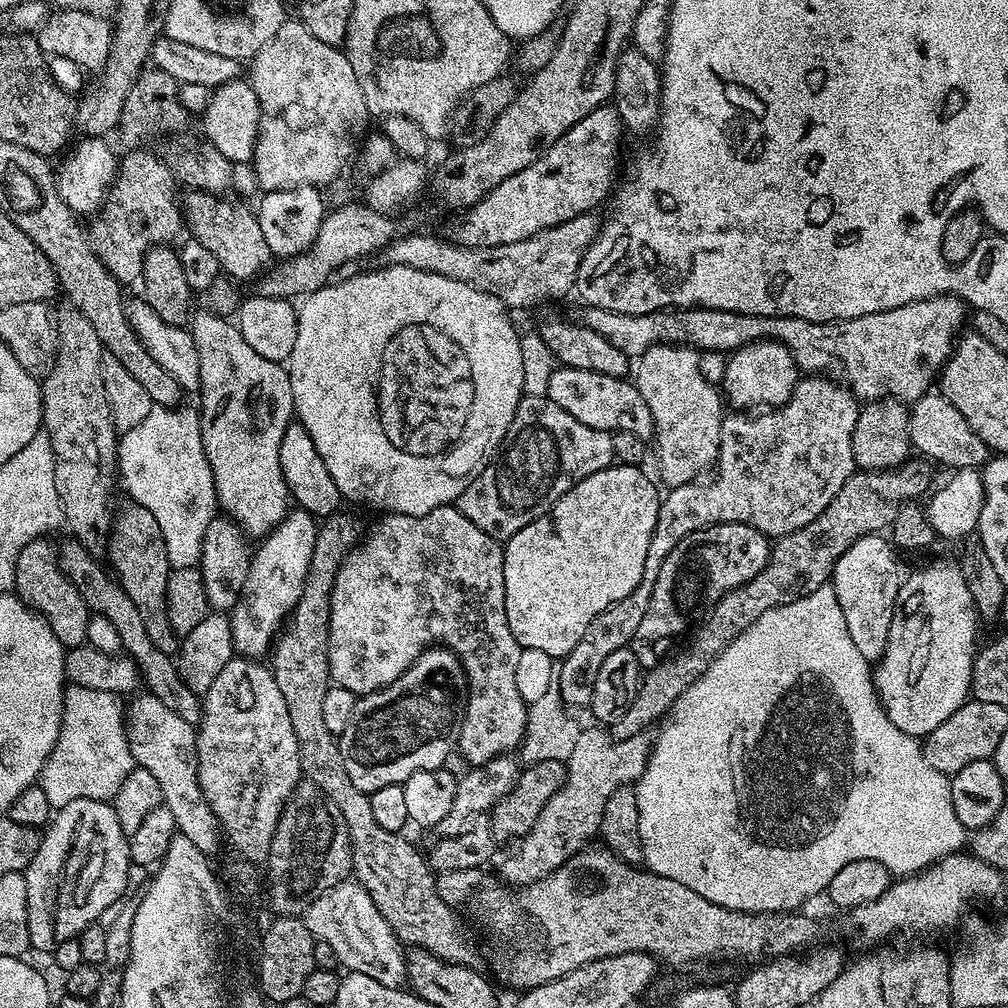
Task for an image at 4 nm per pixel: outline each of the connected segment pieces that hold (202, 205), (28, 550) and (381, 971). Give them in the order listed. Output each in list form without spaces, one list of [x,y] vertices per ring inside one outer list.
[[[188,190],[185,193],[182,196],[182,211],[187,227],[190,232],[192,228],[191,235],[195,240],[213,251],[214,258],[218,258],[220,263],[221,273],[236,282],[252,280],[256,275],[259,277],[274,258],[270,246],[266,246],[259,215],[244,204],[231,204],[224,200],[228,198],[210,192]]]
[[[48,538],[31,540],[26,542],[26,546],[22,546],[16,563],[14,592],[48,623],[65,649],[78,648],[85,643],[89,606],[80,591],[68,581],[67,574],[61,570],[57,545],[52,545]]]
[[[345,882],[326,890],[326,894],[314,898],[302,919],[312,936],[334,946],[334,954],[338,954],[341,965],[348,972],[367,974],[374,978],[374,982],[382,982],[382,986],[405,987],[408,975],[402,941],[396,937],[386,918],[382,918],[378,906],[374,906],[374,898],[370,898],[360,884]]]

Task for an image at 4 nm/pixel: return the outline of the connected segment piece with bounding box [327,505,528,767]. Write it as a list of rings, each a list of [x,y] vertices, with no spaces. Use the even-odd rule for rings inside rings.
[[[448,505],[432,510],[426,515],[394,515],[389,513],[380,518],[380,522],[363,535],[361,541],[348,553],[346,559],[339,568],[335,578],[335,584],[331,592],[331,614],[328,619],[328,672],[329,679],[333,685],[340,686],[356,696],[366,693],[376,692],[378,688],[383,688],[386,684],[396,681],[406,669],[428,647],[440,646],[450,649],[463,664],[464,673],[468,682],[468,702],[464,711],[463,725],[460,727],[460,736],[457,740],[458,752],[461,752],[466,764],[471,767],[484,765],[493,758],[507,755],[515,751],[520,745],[526,733],[528,723],[528,704],[520,696],[520,691],[516,688],[516,669],[523,648],[520,647],[514,634],[510,631],[510,626],[506,620],[505,602],[505,570],[504,570],[504,550],[503,545],[486,534],[484,530],[479,530],[474,522],[470,522],[459,507]]]

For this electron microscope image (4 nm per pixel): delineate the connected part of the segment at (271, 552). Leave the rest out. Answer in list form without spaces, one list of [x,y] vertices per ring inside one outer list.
[[[293,507],[284,515],[284,520],[274,526],[274,530],[268,533],[255,545],[252,552],[250,570],[246,574],[246,582],[240,591],[240,597],[229,615],[231,622],[231,636],[234,638],[235,653],[244,658],[260,658],[267,655],[276,635],[281,631],[284,621],[296,609],[296,603],[302,598],[302,590],[306,586],[306,578],[310,570],[310,562],[314,554],[314,542],[316,541],[317,517],[311,516],[305,508]]]

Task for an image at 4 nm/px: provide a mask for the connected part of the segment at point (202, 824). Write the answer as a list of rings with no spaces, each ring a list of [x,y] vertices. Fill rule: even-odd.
[[[137,695],[137,700],[126,708],[127,736],[135,763],[154,774],[158,787],[162,790],[163,807],[168,808],[170,814],[174,814],[177,833],[190,838],[190,842],[194,842],[198,850],[212,854],[222,844],[222,833],[220,823],[210,810],[198,782],[196,728],[186,722],[186,718],[170,710],[170,706],[158,702],[156,696],[143,695]]]

